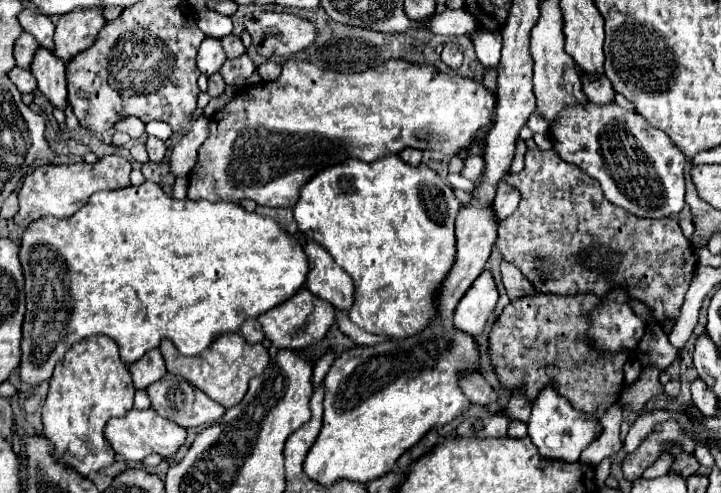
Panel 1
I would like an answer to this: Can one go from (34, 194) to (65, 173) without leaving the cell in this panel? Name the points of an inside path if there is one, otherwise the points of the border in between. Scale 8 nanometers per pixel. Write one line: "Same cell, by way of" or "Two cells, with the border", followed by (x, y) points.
Same cell, by way of (36, 199)

